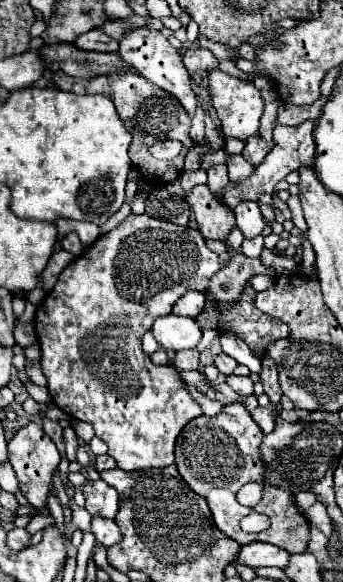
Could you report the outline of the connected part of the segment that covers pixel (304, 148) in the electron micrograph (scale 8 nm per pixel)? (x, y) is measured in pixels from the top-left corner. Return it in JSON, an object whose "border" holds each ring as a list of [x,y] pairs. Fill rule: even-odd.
{"border":[[[275,121],[275,127],[273,127],[273,141],[275,141],[275,147],[269,151],[269,155],[265,157],[265,161],[261,165],[255,167],[253,175],[249,175],[249,179],[245,179],[243,183],[237,183],[237,185],[231,185],[225,189],[221,201],[233,209],[237,207],[237,203],[241,201],[247,201],[247,199],[259,199],[263,193],[273,193],[273,187],[285,179],[291,171],[299,169],[299,167],[313,167],[313,155],[315,155],[315,141],[313,141],[313,129],[315,129],[315,123],[313,121],[305,121],[297,127],[285,127],[281,125],[279,121]]]}

